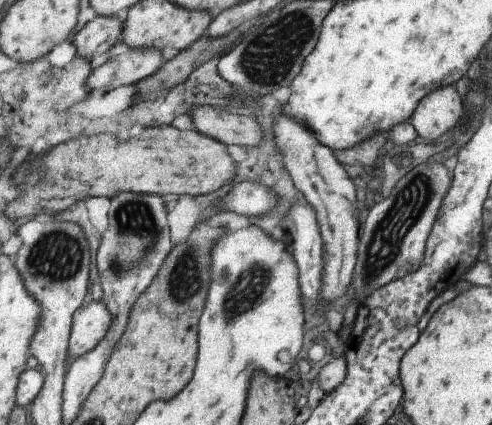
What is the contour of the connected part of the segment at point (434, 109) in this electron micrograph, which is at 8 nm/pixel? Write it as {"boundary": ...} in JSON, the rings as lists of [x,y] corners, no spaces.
{"boundary":[[[446,86],[428,94],[416,106],[410,122],[426,142],[438,142],[440,136],[440,140],[446,138],[458,124],[462,117],[462,106],[460,94],[452,86]]]}

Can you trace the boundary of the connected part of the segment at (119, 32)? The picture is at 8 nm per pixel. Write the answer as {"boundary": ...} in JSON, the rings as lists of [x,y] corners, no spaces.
{"boundary":[[[100,16],[91,20],[77,33],[74,40],[76,55],[82,60],[102,56],[122,41],[125,34],[125,20],[118,16]]]}

